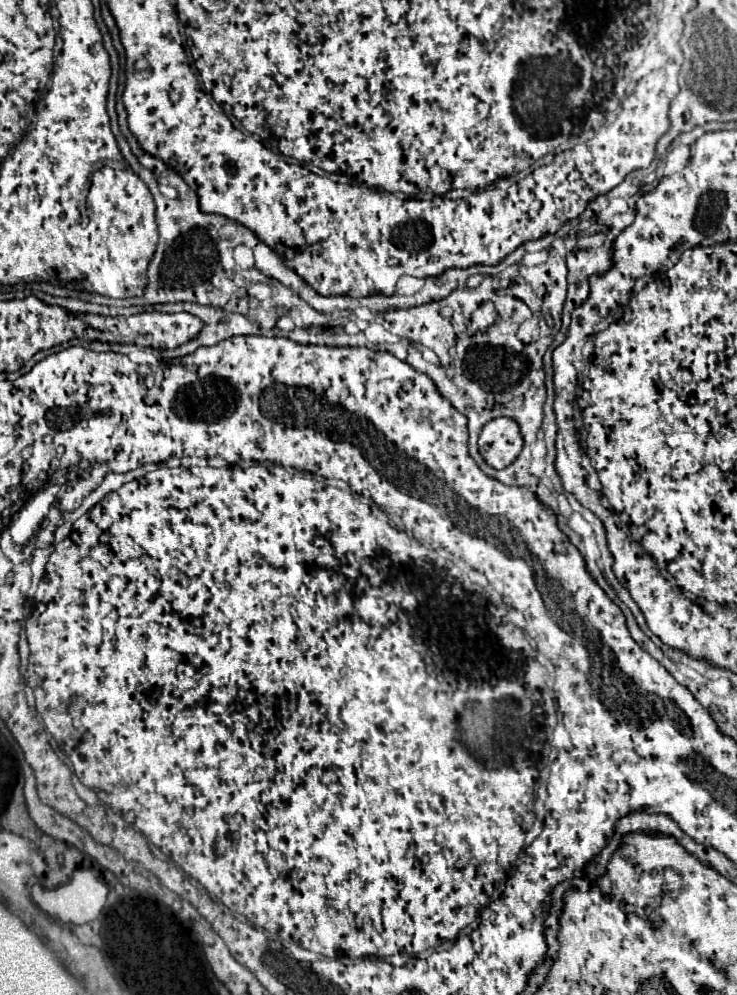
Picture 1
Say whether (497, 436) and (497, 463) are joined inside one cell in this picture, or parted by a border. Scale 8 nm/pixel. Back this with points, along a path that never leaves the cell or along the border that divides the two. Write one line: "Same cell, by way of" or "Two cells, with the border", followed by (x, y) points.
Same cell, by way of (496, 450)

